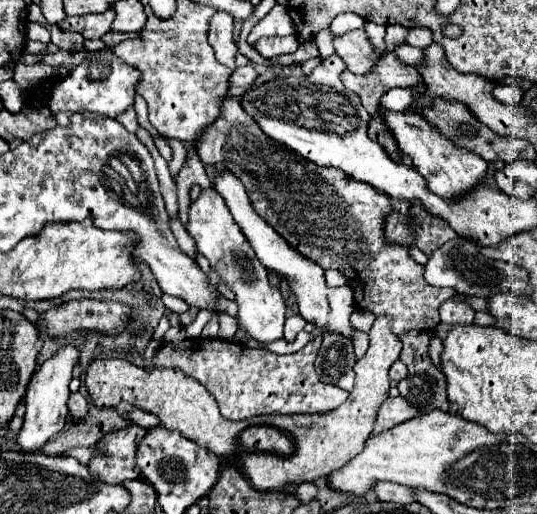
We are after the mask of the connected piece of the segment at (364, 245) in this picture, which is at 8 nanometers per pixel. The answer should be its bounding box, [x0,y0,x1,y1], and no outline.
[195,96,457,334]

